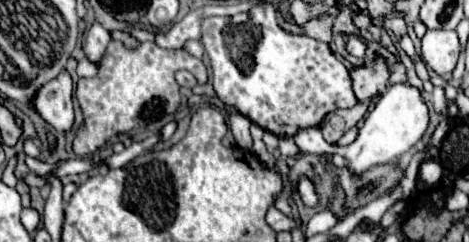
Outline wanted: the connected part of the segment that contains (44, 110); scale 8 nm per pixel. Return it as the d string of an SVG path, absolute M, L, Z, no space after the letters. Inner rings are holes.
M64 69L56 79L44 83L44 87L36 91L36 99L32 99L34 111L56 131L68 131L74 123L72 87L72 77Z

